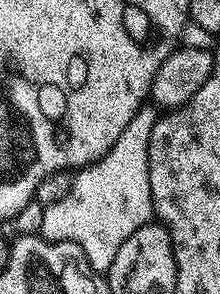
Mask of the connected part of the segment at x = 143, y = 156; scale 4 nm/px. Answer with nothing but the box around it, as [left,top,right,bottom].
[67,105,158,272]

